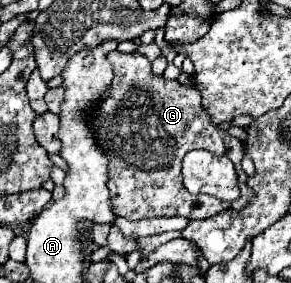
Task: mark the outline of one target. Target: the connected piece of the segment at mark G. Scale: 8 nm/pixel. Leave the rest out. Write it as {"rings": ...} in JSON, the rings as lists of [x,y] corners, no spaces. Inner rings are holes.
{"rings":[[[111,52],[109,62],[113,64],[115,78],[109,90],[109,98],[103,100],[103,104],[95,112],[93,128],[97,130],[97,138],[105,154],[109,156],[109,180],[107,187],[111,196],[111,204],[115,208],[117,216],[129,218],[129,220],[143,220],[143,218],[157,218],[157,216],[185,216],[189,220],[205,220],[221,210],[235,208],[241,210],[247,204],[253,202],[253,190],[247,186],[247,174],[241,168],[241,158],[245,154],[243,142],[233,138],[227,130],[219,128],[217,124],[207,118],[207,112],[203,112],[199,92],[191,86],[183,86],[177,80],[167,80],[163,76],[155,76],[151,72],[151,64],[143,54],[121,54],[121,52]],[[203,148],[213,154],[223,154],[229,156],[235,164],[237,170],[238,186],[241,188],[241,196],[235,202],[217,200],[208,194],[189,194],[185,192],[185,186],[181,182],[181,162],[183,156],[189,150]]]}

